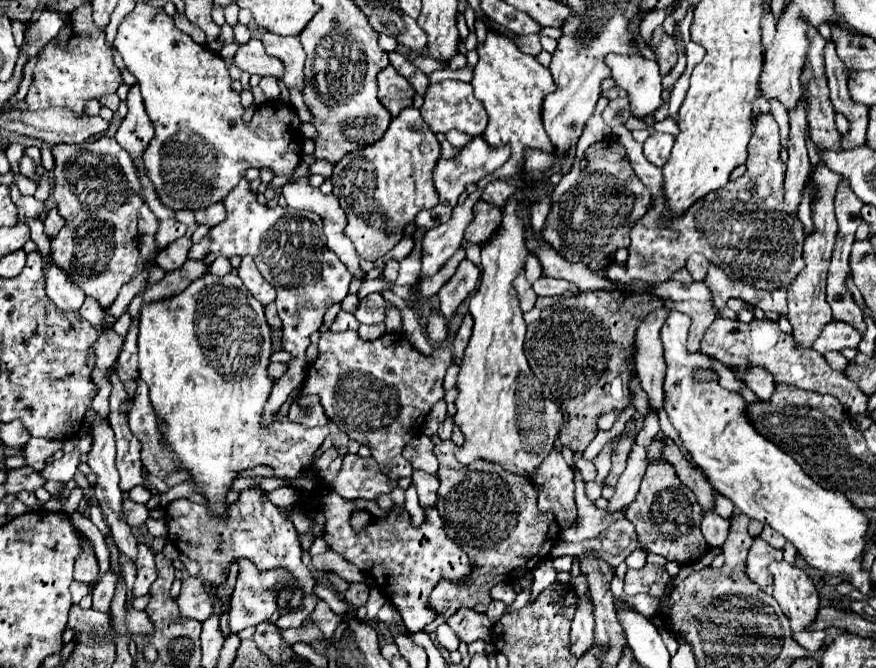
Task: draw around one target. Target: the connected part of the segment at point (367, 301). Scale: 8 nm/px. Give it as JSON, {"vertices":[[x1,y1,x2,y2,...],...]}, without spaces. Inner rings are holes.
{"vertices":[[371,293,360,300,358,309,354,311,354,317,356,317,360,323,366,323,366,325,382,323,382,321,384,321,385,304,386,300,381,293]]}

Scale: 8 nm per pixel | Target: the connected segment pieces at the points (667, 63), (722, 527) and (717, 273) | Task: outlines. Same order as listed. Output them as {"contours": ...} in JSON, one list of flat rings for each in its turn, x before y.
{"contours":[[[658,27,654,33,652,33,652,39,650,39,650,49,654,51,656,55,656,61,658,61,658,67,660,67,660,75,668,75,670,69,674,67,676,63,676,45,674,45,674,37,668,37,664,35,664,29]],[[706,511,704,513,702,535,704,535,708,547,722,547,726,537,728,537,728,529,730,529,730,521,722,519,714,511]],[[710,265,704,283,712,291,714,305,718,309,727,307,727,301,730,297,736,297,736,299,742,299,742,301,748,301,748,303,758,303,760,297,762,297,762,291,758,291,758,289,754,289,754,287,742,283,742,281,732,281,716,265]]]}

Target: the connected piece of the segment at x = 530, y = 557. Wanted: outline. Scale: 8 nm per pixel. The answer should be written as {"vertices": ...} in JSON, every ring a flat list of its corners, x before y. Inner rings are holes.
{"vertices":[[454,453,438,455,438,513,444,513,444,525,448,537,468,549,472,573,464,581,440,581,432,595,430,605,444,619,460,609,474,607,476,603,488,605,490,589,496,583,514,583,536,569,540,559,544,561,550,549,556,545,560,527,552,513,542,513,536,505,538,491,534,485,524,485,520,477,504,473,500,465,488,465,488,461,474,461,464,467,458,465]]}

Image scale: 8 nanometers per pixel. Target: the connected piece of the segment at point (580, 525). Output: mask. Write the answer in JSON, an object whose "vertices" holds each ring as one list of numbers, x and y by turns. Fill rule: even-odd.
{"vertices":[[574,471,574,483,576,483,576,505,578,505,578,519,576,527,562,531,564,541,584,541,598,537,608,525,612,525,618,517,624,517,624,513,618,513,616,517,604,517,604,509,594,507,594,503,584,493,584,479,580,471]]}

